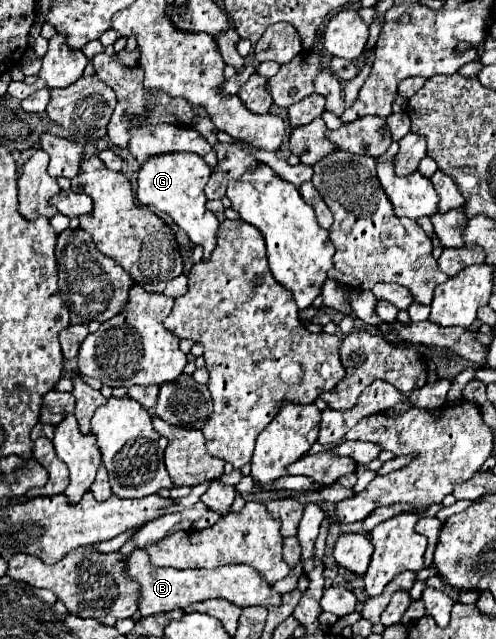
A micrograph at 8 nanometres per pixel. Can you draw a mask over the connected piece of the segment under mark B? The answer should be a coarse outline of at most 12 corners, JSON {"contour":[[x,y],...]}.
{"contour":[[128,558],[140,582],[140,614],[222,598],[280,606],[282,596],[252,566],[174,570]]}

